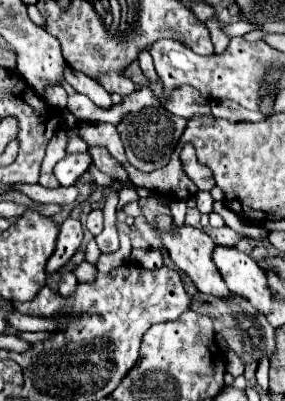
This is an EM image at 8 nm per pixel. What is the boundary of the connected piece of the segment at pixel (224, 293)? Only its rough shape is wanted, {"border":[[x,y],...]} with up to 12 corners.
{"border":[[175,227],[157,231],[173,263],[201,293],[233,297],[211,261],[215,243],[195,227]]}

